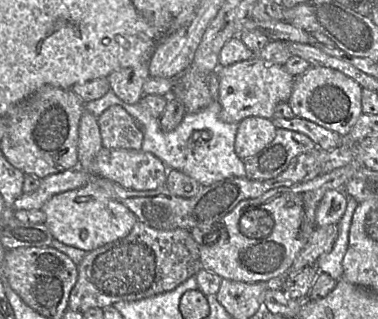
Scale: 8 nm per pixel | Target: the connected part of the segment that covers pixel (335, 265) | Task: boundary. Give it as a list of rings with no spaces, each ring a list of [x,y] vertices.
[[[347,196],[346,210],[338,223],[338,236],[330,252],[318,258],[315,266],[320,272],[330,275],[335,280],[342,279],[343,267],[342,260],[348,248],[349,231],[352,217],[359,203]]]

